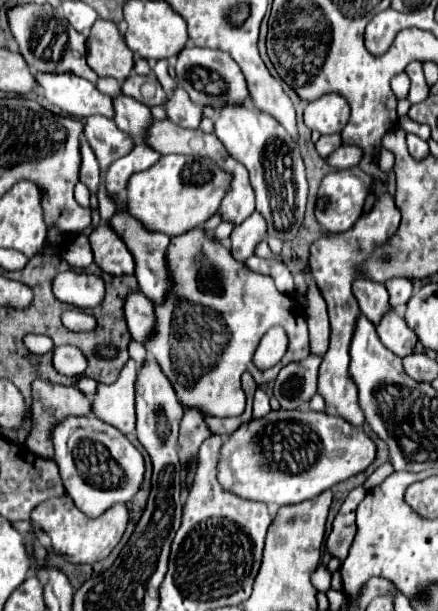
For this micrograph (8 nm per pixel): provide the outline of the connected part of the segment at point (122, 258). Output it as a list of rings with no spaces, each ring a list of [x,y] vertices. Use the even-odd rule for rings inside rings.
[[[100,223],[90,233],[90,245],[96,265],[108,275],[134,275],[134,259],[116,231]]]

